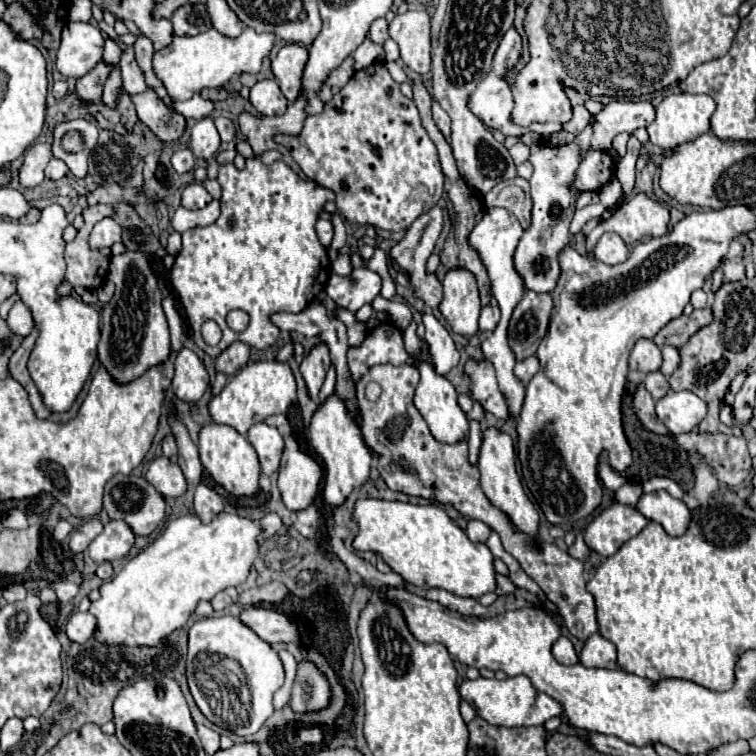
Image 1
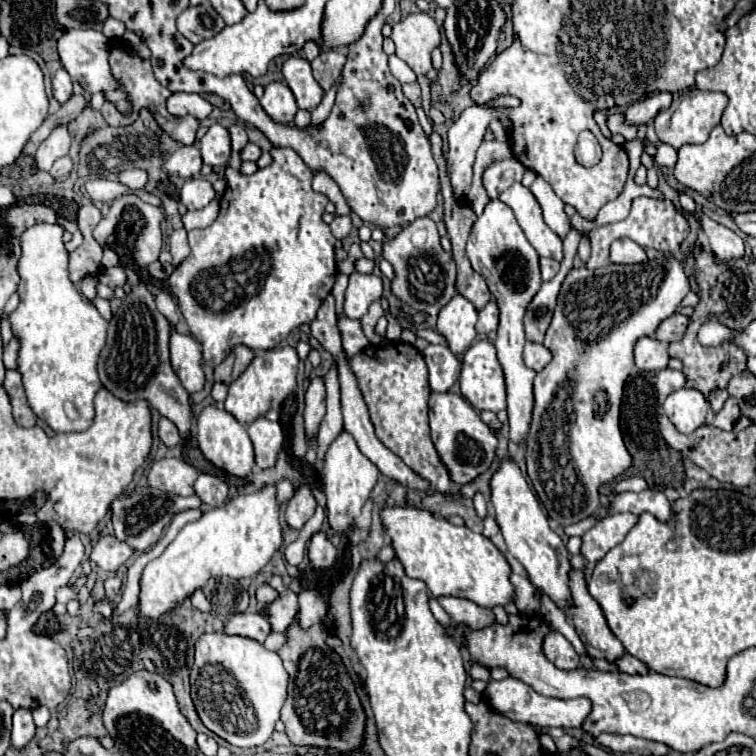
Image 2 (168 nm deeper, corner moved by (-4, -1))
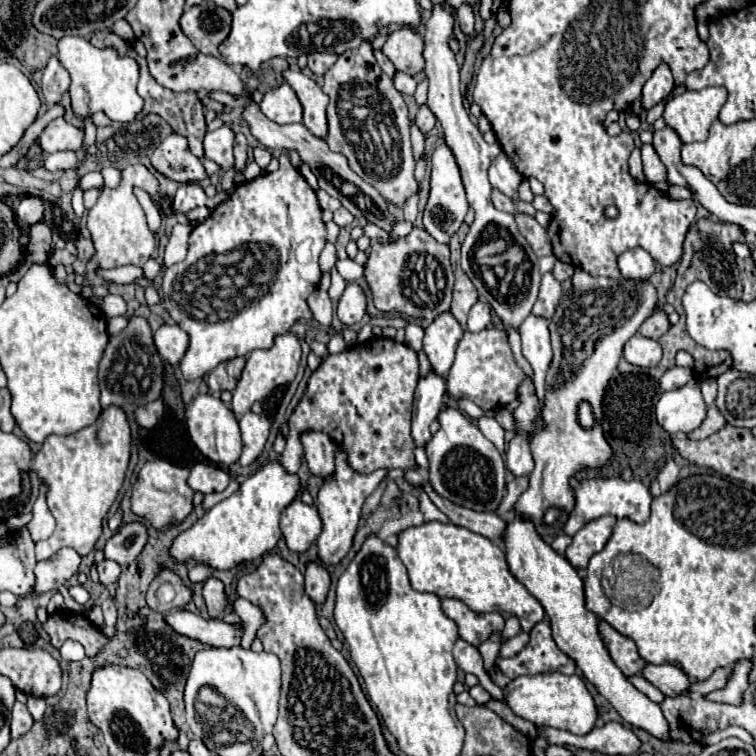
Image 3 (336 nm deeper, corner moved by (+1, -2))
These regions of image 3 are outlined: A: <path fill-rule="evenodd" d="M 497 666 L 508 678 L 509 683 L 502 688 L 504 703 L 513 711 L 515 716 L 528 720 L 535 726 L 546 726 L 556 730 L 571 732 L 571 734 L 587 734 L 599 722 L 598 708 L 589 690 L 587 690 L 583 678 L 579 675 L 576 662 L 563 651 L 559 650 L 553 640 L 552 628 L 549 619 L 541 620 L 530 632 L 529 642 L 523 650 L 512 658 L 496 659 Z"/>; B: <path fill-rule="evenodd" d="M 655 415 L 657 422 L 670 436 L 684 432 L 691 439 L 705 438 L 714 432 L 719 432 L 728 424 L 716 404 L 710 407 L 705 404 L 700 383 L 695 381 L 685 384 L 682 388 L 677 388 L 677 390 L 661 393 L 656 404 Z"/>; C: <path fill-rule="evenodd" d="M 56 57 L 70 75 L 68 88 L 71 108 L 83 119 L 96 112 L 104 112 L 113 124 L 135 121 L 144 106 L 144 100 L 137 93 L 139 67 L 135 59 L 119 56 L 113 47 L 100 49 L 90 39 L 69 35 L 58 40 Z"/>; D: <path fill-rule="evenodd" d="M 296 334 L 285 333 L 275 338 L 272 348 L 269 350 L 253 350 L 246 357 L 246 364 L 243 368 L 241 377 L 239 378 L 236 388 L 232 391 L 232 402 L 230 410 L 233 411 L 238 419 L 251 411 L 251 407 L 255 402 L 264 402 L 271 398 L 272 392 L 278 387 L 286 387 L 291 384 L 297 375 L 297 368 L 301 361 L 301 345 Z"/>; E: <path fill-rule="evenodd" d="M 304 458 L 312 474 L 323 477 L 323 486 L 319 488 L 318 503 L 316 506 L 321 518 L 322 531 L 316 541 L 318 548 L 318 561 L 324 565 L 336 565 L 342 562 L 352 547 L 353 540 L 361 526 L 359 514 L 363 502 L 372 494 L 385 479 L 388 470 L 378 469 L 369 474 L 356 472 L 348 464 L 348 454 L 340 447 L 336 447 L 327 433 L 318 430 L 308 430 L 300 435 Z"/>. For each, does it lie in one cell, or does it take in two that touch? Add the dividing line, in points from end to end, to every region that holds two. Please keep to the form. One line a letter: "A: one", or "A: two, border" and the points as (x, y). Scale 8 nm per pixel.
A: two, border (578, 672), (567, 675), (560, 671), (550, 671), (535, 675), (523, 674), (510, 679)
B: two, border (708, 407), (704, 420), (687, 434)
C: one
D: one
E: two, border (336, 447), (333, 468), (323, 477)

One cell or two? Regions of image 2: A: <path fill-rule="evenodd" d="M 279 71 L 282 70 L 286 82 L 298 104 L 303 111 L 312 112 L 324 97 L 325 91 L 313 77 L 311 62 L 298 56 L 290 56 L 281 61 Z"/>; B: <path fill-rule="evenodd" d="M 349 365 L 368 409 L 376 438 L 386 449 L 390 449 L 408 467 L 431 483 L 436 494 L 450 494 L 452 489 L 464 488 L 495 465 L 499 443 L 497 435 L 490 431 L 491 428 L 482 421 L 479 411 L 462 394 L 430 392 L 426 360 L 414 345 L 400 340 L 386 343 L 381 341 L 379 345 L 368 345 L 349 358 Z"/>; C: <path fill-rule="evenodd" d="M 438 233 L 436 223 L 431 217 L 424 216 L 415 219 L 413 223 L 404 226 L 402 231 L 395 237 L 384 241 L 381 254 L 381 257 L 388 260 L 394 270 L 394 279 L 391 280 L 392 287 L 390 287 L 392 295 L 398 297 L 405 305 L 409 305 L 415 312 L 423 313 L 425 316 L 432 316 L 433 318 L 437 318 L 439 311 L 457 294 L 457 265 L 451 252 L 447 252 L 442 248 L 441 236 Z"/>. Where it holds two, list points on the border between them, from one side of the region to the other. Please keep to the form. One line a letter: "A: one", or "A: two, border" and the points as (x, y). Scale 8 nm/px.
A: one
B: two, border (431, 393), (427, 400), (430, 440), (435, 448), (437, 457), (456, 488)
C: one

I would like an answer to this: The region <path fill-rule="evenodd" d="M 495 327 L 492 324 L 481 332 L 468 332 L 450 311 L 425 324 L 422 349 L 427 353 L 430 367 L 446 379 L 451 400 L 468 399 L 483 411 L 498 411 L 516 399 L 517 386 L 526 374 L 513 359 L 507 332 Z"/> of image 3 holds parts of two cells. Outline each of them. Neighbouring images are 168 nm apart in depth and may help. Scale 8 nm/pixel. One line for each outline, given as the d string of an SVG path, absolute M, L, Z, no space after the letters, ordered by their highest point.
M450 311L443 312L424 326L423 350L427 353L430 367L447 377L453 359L466 329Z
M492 324L481 332L464 332L464 336L457 346L453 365L446 379L447 393L451 400L468 399L483 411L498 411L499 408L511 404L516 397L516 390L525 373L520 370L513 359L506 331Z

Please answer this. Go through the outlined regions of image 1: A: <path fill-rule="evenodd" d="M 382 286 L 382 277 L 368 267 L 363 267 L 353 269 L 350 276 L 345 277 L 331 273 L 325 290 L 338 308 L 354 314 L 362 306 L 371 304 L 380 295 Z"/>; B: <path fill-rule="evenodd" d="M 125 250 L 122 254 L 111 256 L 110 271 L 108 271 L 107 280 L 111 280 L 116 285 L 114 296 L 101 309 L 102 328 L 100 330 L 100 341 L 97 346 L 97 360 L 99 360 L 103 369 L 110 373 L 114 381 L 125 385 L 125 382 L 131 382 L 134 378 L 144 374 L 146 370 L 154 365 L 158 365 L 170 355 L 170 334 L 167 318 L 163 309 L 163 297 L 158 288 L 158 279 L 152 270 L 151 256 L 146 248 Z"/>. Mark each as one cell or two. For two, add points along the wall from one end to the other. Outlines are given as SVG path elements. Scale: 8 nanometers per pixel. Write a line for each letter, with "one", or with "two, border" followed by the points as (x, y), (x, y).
A: one
B: one

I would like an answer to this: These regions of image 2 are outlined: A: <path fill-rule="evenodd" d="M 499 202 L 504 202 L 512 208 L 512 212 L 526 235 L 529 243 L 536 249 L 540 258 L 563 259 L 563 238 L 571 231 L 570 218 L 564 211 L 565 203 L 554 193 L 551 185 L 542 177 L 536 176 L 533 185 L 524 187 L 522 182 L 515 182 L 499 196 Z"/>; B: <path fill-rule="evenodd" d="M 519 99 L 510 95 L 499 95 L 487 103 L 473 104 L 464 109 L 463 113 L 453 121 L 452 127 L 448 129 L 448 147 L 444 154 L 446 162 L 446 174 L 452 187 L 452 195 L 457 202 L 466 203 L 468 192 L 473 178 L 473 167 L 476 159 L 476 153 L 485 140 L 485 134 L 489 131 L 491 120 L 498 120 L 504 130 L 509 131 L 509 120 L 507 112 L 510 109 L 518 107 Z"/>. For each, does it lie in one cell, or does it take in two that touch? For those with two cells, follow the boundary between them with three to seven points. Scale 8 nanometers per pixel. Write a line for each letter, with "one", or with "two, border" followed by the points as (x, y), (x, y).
A: two, border (529, 187), (529, 190), (539, 204), (545, 224), (562, 238)
B: one

